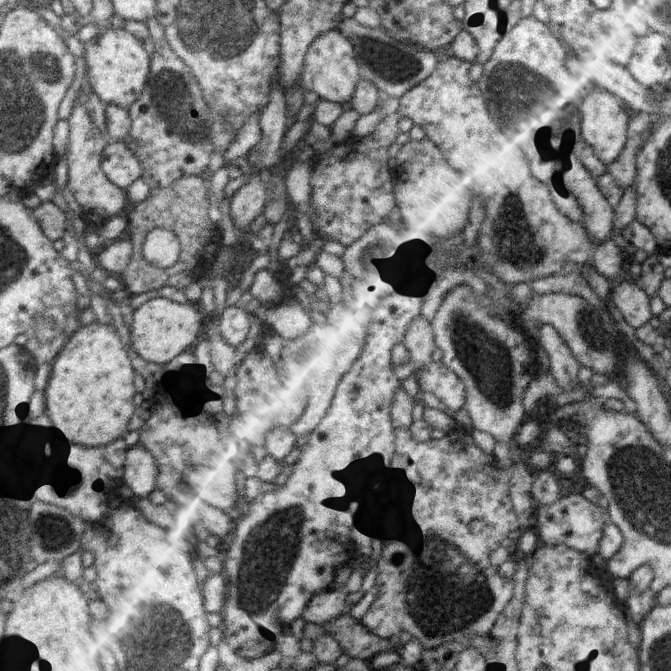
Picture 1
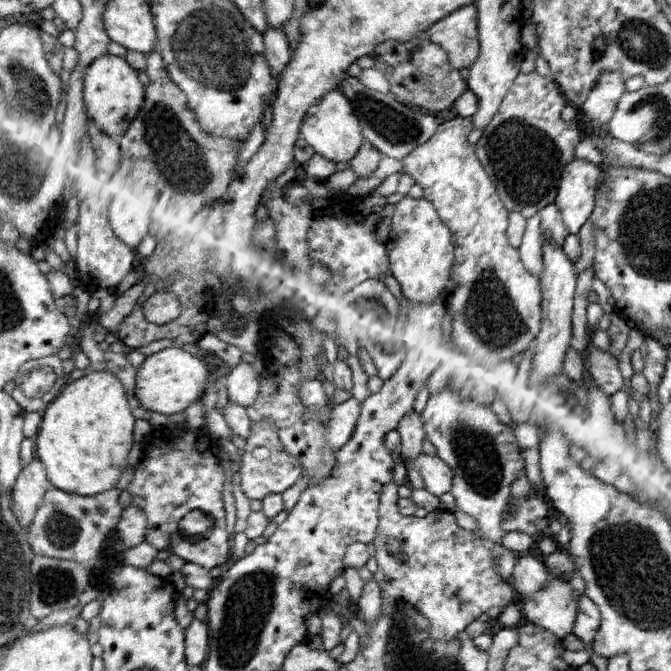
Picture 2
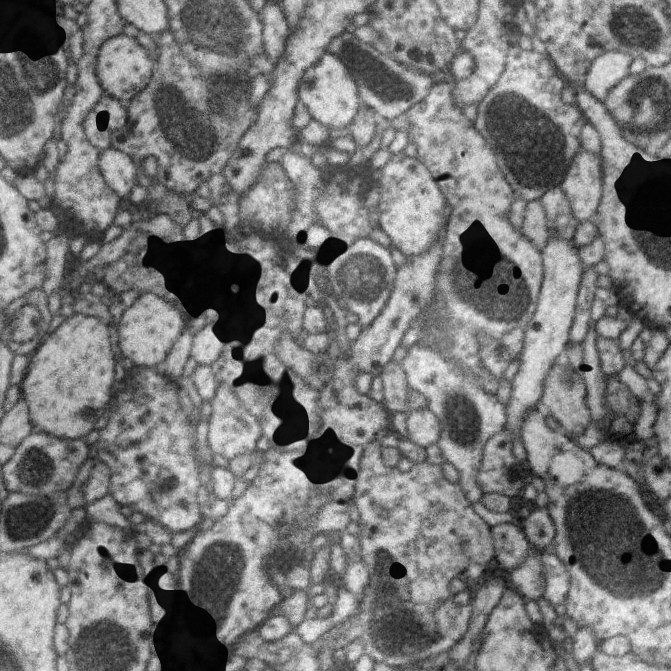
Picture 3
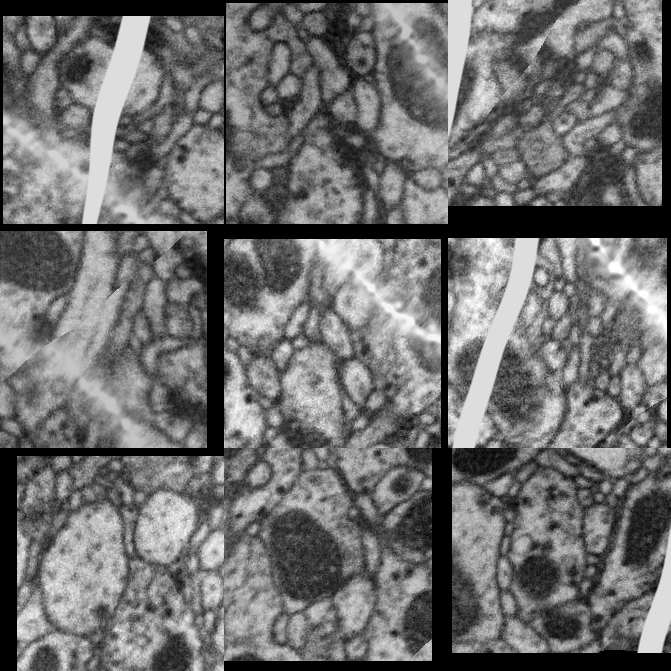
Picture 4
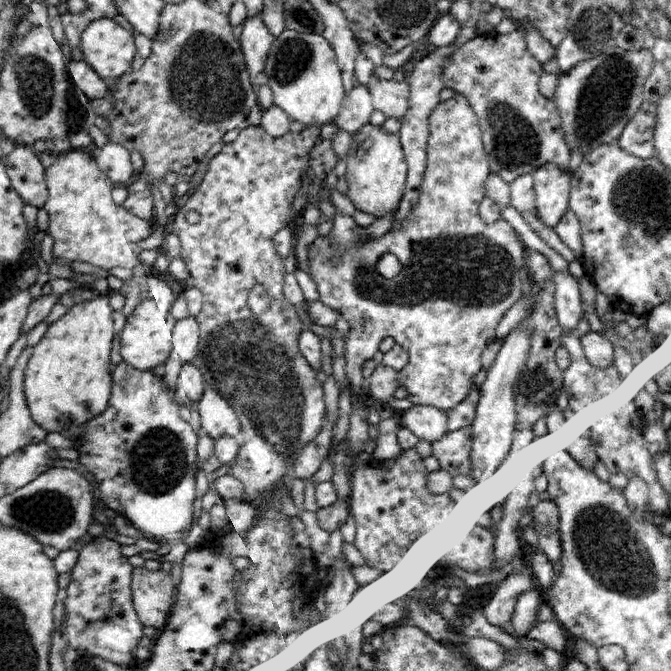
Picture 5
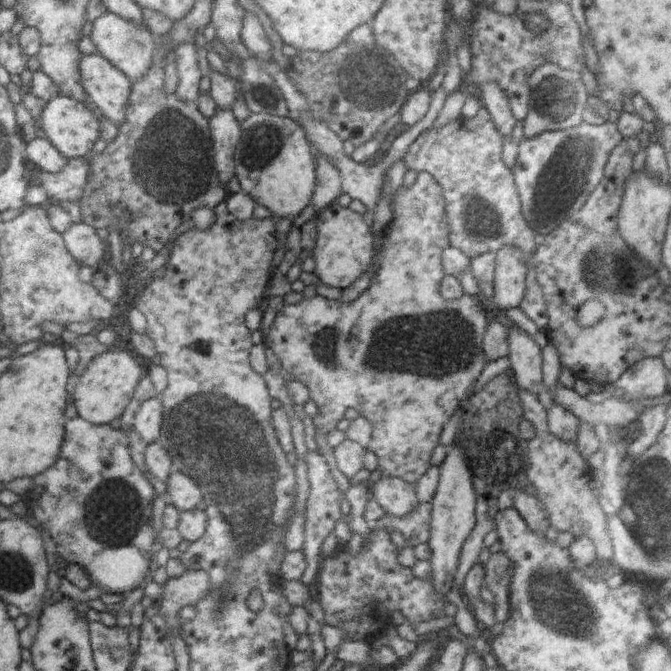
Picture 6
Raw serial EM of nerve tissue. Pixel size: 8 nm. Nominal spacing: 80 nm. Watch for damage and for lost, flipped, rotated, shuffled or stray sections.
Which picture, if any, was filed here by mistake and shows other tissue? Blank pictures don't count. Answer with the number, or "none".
none

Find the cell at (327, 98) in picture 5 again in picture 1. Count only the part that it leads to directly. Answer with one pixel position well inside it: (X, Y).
(332, 70)

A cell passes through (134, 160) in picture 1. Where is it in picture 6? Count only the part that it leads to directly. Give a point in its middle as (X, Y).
(82, 240)

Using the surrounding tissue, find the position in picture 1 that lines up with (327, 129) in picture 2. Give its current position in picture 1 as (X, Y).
(326, 77)

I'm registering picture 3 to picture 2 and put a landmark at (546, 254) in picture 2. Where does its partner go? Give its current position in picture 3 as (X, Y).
(556, 233)

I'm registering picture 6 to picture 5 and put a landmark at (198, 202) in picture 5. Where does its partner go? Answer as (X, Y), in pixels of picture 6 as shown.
(166, 281)

